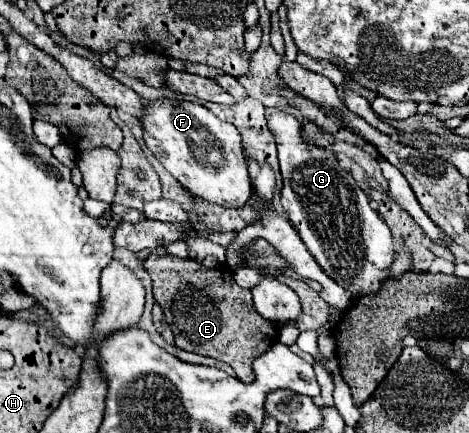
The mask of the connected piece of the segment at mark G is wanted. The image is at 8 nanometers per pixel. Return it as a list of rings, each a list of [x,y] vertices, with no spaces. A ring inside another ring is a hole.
[[[275,110],[267,126],[277,140],[283,190],[281,204],[291,224],[317,260],[317,264],[355,296],[373,294],[387,280],[387,266],[395,258],[393,236],[385,220],[371,208],[367,194],[355,184],[351,172],[339,166],[335,154],[303,138],[295,116]]]

